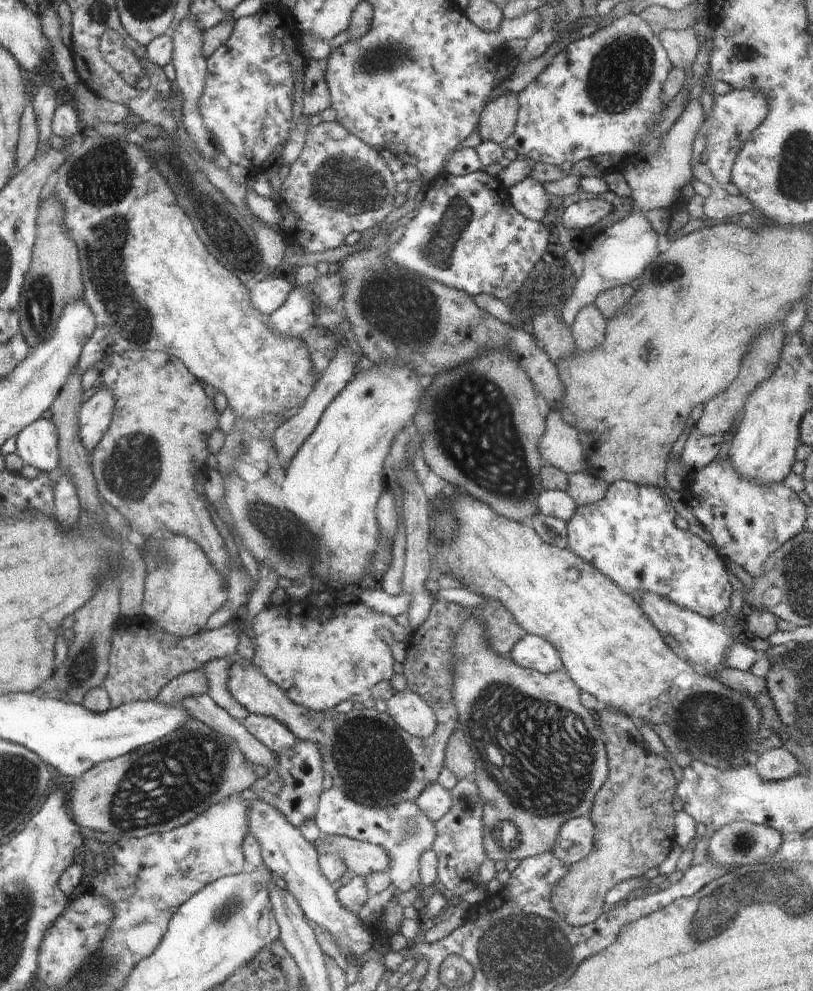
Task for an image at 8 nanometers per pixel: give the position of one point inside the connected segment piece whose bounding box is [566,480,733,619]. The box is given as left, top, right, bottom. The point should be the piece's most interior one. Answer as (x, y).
(629, 536)

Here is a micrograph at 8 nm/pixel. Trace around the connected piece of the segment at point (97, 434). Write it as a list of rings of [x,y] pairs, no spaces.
[[[99,388],[92,397],[80,407],[78,434],[82,446],[90,452],[103,440],[111,426],[114,410],[114,396],[110,390]]]

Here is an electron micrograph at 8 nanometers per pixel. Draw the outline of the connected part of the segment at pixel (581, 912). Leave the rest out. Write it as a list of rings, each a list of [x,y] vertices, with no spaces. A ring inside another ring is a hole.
[[[600,707],[599,709],[600,718],[597,714],[596,719],[605,736],[610,774],[602,790],[594,798],[594,808],[590,818],[594,822],[594,848],[586,858],[570,866],[568,874],[554,886],[550,894],[552,910],[573,927],[593,923],[603,913],[604,896],[612,887],[630,878],[642,877],[654,866],[659,867],[666,860],[675,843],[675,822],[673,821],[675,811],[672,808],[672,802],[676,794],[677,781],[672,774],[670,764],[662,755],[656,755],[650,751],[648,742],[644,740],[630,716],[612,708]]]

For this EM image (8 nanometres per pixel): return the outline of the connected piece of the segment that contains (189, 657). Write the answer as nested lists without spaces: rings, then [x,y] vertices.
[[[144,614],[120,618],[116,622],[111,642],[111,651],[108,655],[108,662],[110,663],[108,674],[106,674],[103,680],[104,690],[108,692],[111,698],[111,708],[118,708],[123,704],[130,704],[131,702],[153,701],[159,696],[163,686],[173,678],[186,672],[203,668],[206,662],[210,662],[210,660],[215,658],[235,658],[238,652],[238,642],[239,633],[230,621],[222,628],[212,630],[205,628],[199,633],[186,638],[164,632],[160,626],[156,626]]]

